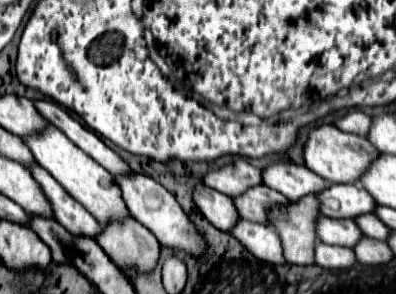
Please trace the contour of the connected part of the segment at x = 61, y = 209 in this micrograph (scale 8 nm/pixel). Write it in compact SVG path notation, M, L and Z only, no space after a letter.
M36 164L30 172L48 196L56 222L60 222L70 234L86 234L86 238L96 238L96 234L100 234L102 226L98 220L92 218L92 214L88 214L88 210L84 210L84 206L80 206L80 202L76 202L42 166Z

